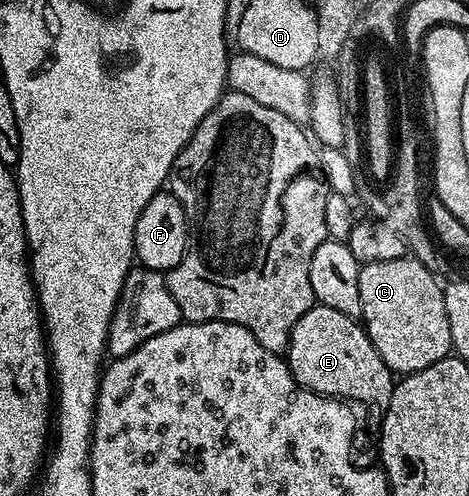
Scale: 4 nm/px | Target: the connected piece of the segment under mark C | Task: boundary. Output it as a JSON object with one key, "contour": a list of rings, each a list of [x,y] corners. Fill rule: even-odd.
{"contour":[[[408,255],[395,258],[391,262],[371,262],[362,264],[359,270],[359,306],[360,323],[365,333],[371,338],[375,350],[383,358],[383,362],[394,374],[418,372],[450,355],[453,339],[451,338],[451,322],[447,320],[445,305],[445,289],[442,281],[423,262]]]}

